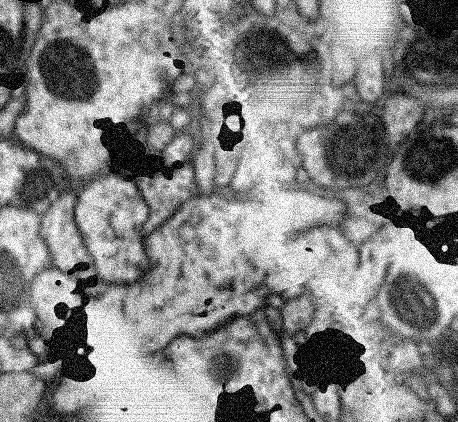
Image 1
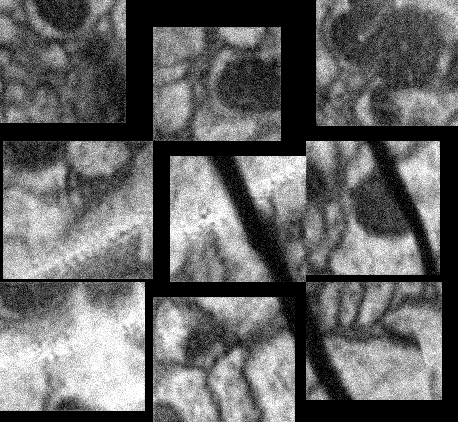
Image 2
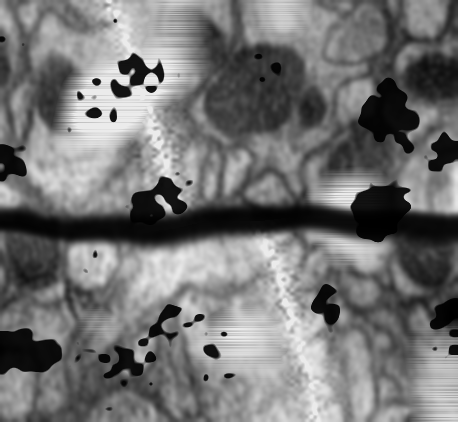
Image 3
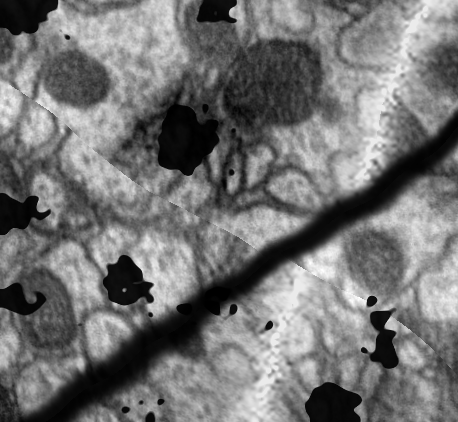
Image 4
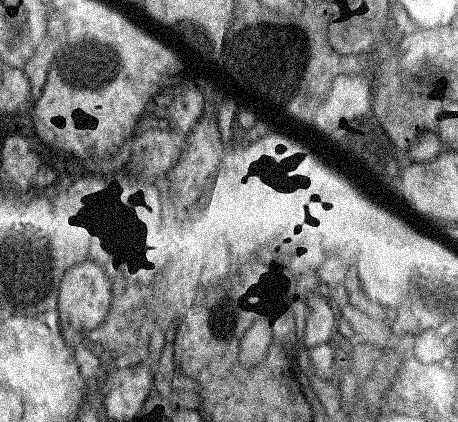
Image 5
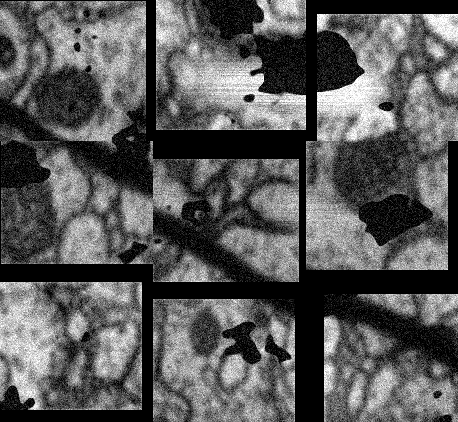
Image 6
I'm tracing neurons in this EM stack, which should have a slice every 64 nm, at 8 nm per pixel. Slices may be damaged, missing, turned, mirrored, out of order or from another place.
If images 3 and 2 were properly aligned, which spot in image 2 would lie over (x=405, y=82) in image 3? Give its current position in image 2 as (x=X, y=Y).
(x=221, y=90)

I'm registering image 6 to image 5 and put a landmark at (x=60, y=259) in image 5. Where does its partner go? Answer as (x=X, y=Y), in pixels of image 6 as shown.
(x=58, y=209)

